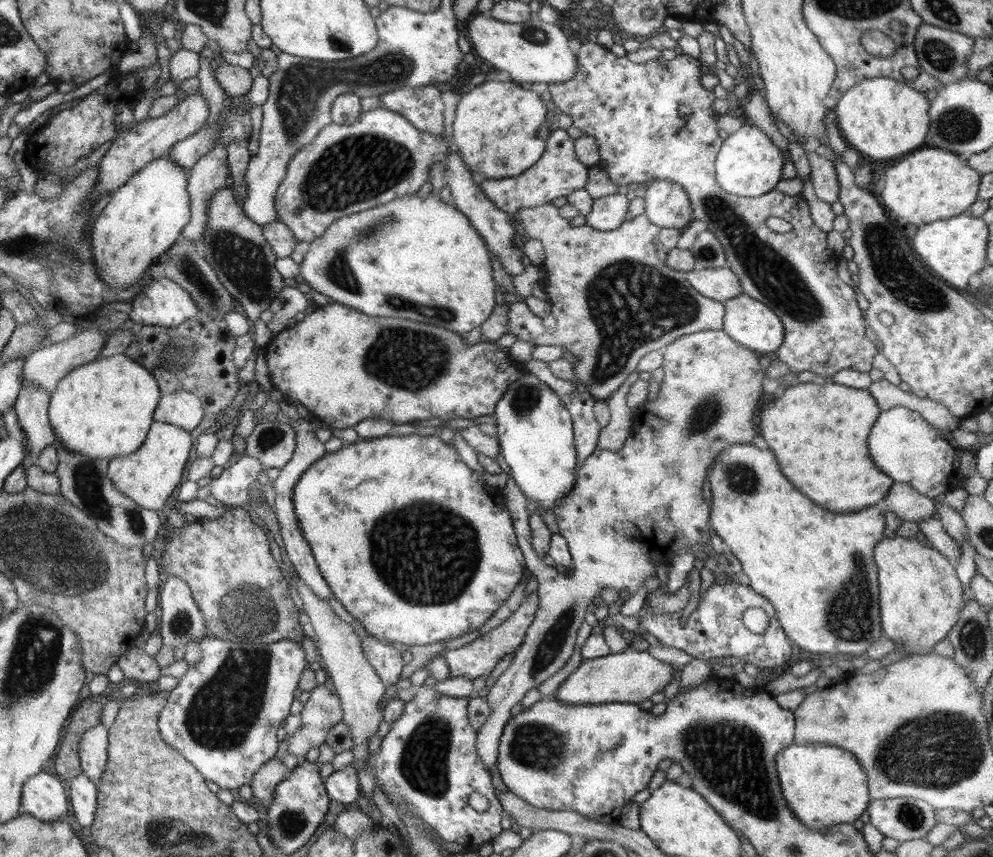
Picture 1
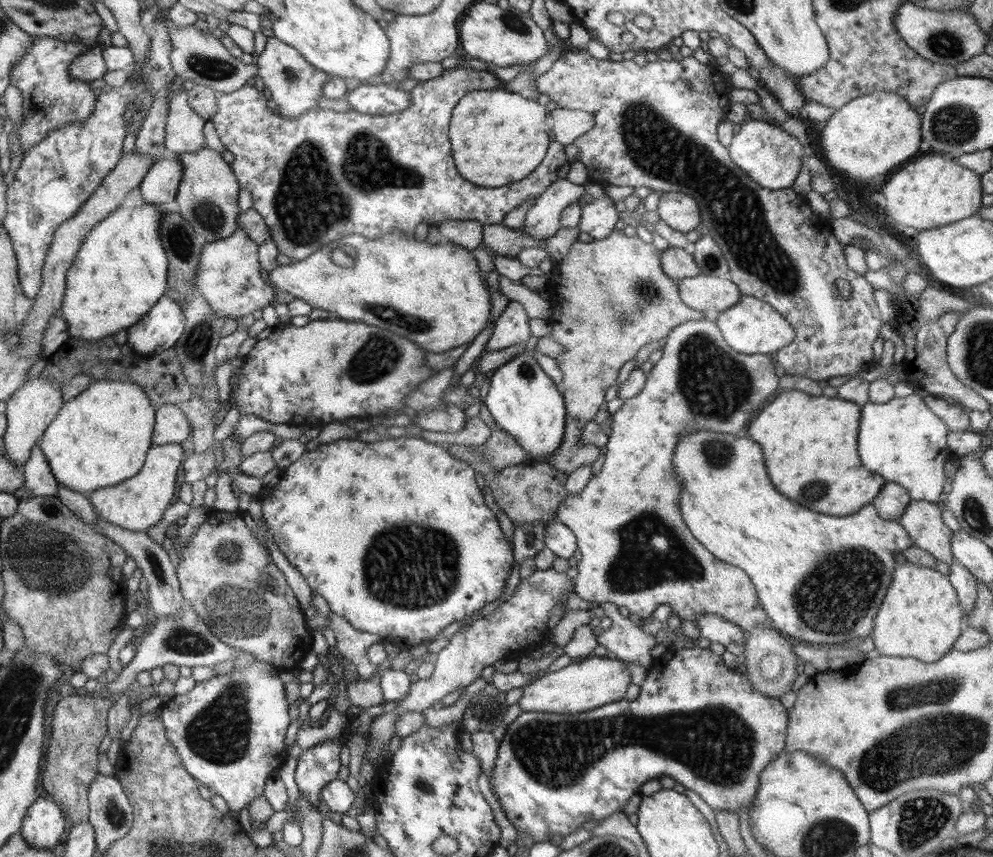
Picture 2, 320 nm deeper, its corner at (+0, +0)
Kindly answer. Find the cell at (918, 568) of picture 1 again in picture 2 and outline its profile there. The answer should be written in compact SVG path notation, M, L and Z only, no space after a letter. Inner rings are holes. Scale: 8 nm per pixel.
M906 561L902 565L898 564L893 572L888 596L884 598L884 604L880 606L880 612L874 618L874 630L870 636L880 655L912 657L922 662L936 662L953 648L961 630L965 628L964 620L963 608L948 576L942 575L934 568L916 566Z

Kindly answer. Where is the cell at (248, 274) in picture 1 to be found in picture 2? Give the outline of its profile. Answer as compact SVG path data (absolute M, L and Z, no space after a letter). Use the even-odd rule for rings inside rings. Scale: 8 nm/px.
M204 147L193 153L180 153L177 159L183 164L183 177L179 182L176 204L180 215L189 222L198 236L207 242L222 242L238 229L239 206L238 179L231 165L222 155Z

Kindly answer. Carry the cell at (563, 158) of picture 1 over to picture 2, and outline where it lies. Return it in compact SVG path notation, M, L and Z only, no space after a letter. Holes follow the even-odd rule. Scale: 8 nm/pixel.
M454 67L453 69L445 69L440 76L426 80L419 81L411 92L411 106L407 109L398 111L397 113L384 115L362 114L357 110L350 109L346 112L336 112L335 110L324 110L316 107L307 110L298 118L284 118L282 115L275 113L268 107L268 96L258 91L252 83L242 86L241 89L235 90L231 93L217 92L217 113L211 118L211 121L216 127L218 136L222 144L227 150L230 150L234 155L234 160L230 164L233 173L238 179L239 186L245 188L250 192L253 201L253 209L258 212L265 224L270 230L271 240L278 248L280 254L286 254L293 260L302 261L308 258L311 254L326 246L333 246L338 243L340 239L348 235L362 236L368 240L378 241L384 239L384 235L388 235L390 231L402 231L404 235L410 236L410 239L415 236L414 231L420 222L426 222L428 225L433 223L441 223L445 220L466 221L473 220L481 222L482 225L498 224L501 225L502 219L506 217L508 212L522 206L522 203L530 203L532 206L540 195L552 184L560 179L566 179L566 175L570 170L570 162L566 159L564 153L564 145L558 141L551 140L547 148L544 160L526 177L518 182L498 187L486 188L485 186L478 186L472 182L468 182L457 171L451 149L451 142L449 139L449 124L451 121L451 112L456 106L456 103L469 92L474 90L492 90L500 88L502 82L493 73L486 70L478 70L464 67Z

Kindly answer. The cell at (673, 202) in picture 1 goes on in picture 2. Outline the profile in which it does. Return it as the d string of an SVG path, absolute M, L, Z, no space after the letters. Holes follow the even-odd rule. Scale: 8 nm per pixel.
M663 192L658 204L660 221L684 234L695 231L701 224L700 210L687 194Z

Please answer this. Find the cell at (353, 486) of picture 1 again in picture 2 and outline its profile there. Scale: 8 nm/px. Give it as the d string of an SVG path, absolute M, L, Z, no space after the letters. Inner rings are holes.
M420 437L388 438L377 442L360 442L358 438L340 439L329 443L320 442L314 450L304 451L296 462L283 470L280 482L272 488L272 496L261 497L259 501L262 503L265 524L282 554L302 573L310 588L322 595L331 612L342 616L356 630L376 634L383 640L397 642L409 649L436 639L446 626L472 616L504 592L514 562L513 548L506 540L498 518L484 503L484 495L476 484L475 476L476 471L467 462L454 458L446 446L426 442Z

